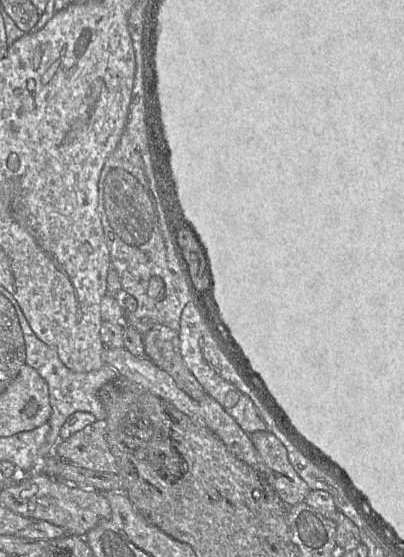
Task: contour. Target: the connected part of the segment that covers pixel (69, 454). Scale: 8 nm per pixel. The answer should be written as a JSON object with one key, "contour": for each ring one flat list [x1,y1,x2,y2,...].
{"contour":[[96,420,68,439,59,440,54,453,81,468,117,474,116,460,106,441,106,427,105,420]]}

